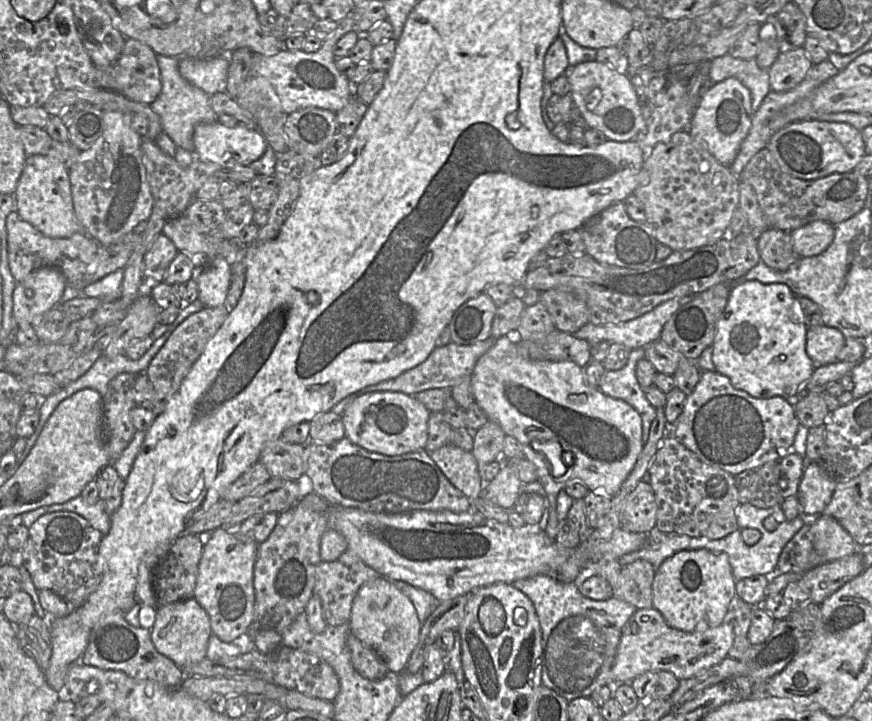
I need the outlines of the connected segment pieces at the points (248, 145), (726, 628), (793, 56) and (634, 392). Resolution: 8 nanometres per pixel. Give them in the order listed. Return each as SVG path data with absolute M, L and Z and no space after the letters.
M219 121L198 124L194 130L193 143L195 157L224 166L248 166L260 159L267 148L267 141L259 130L248 129L242 124L227 127Z
M655 608L638 609L622 629L616 657L612 666L612 683L630 683L638 676L651 671L668 671L678 678L678 680L686 680L721 663L728 657L733 643L734 626L729 619L729 613L725 621L718 627L683 632L670 627L662 614Z
M804 47L780 53L769 69L771 89L785 92L795 88L813 65Z
M644 348L631 350L628 362L622 369L605 371L599 389L607 396L627 402L640 414L642 441L645 444L652 422L657 416L657 408L649 403L636 377L636 365L643 358L645 358Z

